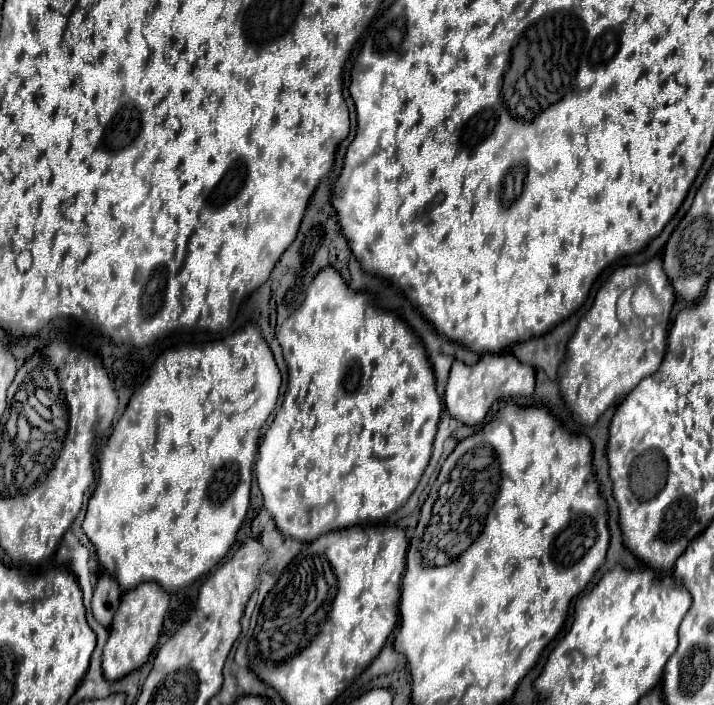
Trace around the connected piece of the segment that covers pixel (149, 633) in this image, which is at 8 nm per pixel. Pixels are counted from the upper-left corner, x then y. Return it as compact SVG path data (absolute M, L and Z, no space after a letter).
M156 581L140 583L136 589L128 591L122 597L122 603L110 625L110 637L108 637L108 641L104 645L104 653L102 653L102 671L108 681L122 679L124 675L132 673L134 669L138 669L140 665L144 665L148 661L150 653L154 651L154 647L158 643L168 603L170 603L170 595L164 589L160 589L160 585L156 585Z

